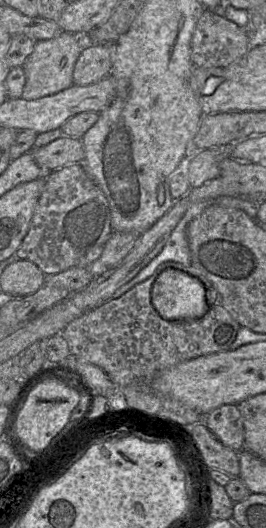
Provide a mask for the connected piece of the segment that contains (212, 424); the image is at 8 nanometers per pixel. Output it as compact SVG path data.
M237 404L215 408L204 417L207 428L234 451L244 449L244 426Z

